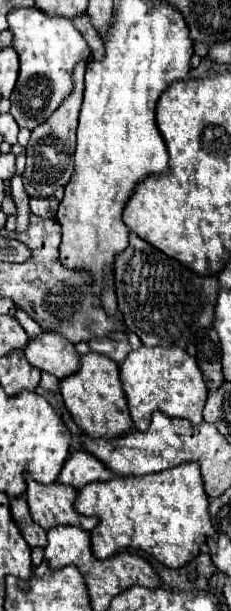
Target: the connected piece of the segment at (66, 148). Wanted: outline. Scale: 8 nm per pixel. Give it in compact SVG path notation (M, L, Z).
M87 59L79 61L73 71L73 91L67 95L67 99L51 113L47 121L37 125L31 131L31 139L27 143L27 159L35 159L35 169L25 167L25 191L31 197L49 197L55 193L59 185L65 185L73 173L73 153L75 153L75 129L77 129L77 117L83 101L83 75L87 69Z

